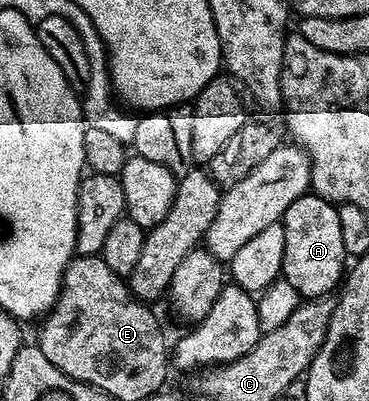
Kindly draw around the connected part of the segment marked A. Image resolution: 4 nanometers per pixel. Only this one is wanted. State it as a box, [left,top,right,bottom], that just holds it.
[280,194,346,298]

